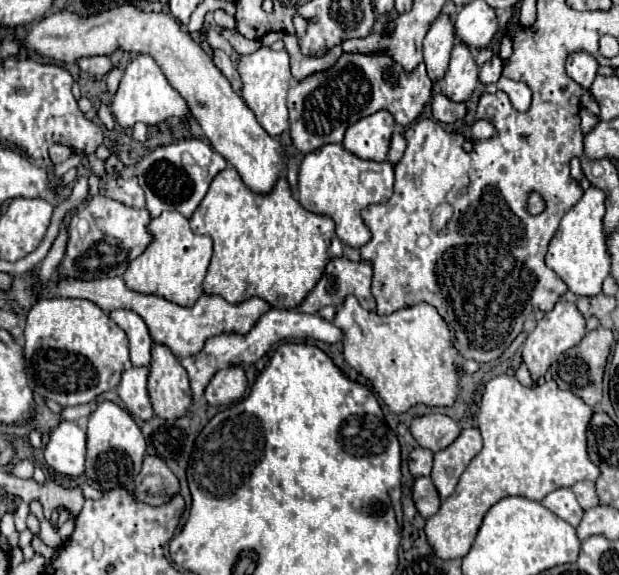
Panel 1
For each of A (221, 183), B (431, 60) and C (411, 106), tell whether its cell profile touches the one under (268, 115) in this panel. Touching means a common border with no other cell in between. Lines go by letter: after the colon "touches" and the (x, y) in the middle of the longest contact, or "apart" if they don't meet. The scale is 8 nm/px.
A: apart
B: apart
C: touches (287, 106)

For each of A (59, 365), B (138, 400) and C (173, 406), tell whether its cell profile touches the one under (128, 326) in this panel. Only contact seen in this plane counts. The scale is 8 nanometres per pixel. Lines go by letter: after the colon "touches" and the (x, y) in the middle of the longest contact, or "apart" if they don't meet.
A: touches (125, 335)
B: touches (141, 366)
C: touches (150, 354)

